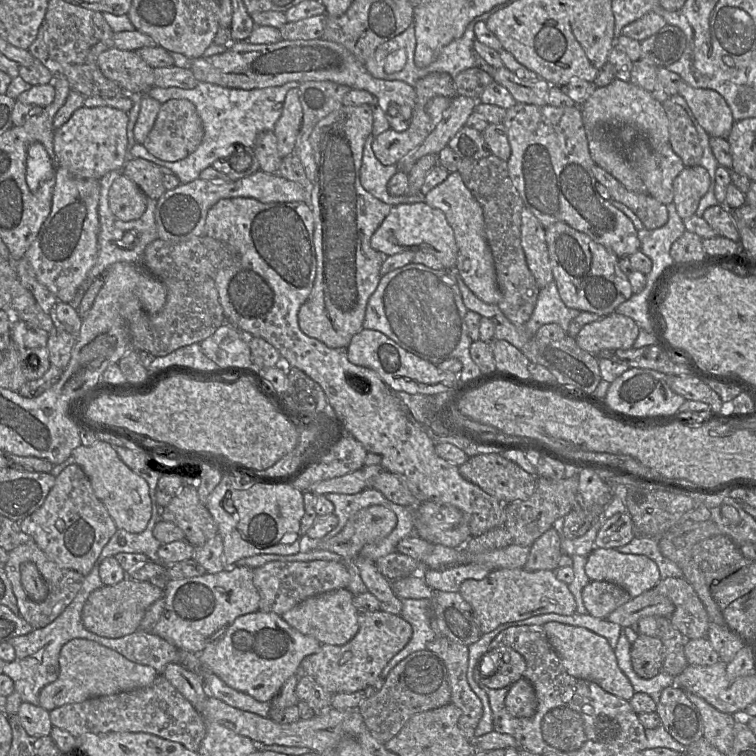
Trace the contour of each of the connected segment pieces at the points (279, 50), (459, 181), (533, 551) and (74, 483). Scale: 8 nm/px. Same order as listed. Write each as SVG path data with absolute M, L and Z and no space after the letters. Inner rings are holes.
M323 38L312 40L284 40L270 44L251 44L245 41L232 42L229 48L220 54L209 57L201 56L192 59L190 69L198 82L206 82L226 88L251 90L284 85L290 81L299 83L306 81L329 80L338 84L349 86L351 89L360 89L370 92L386 115L390 128L397 132L403 132L409 127L411 109L416 103L416 91L413 86L401 80L387 80L373 77L366 69L365 64L358 60L347 48L333 41ZM392 103L400 106L400 113L394 115L389 111Z
M449 173L442 183L425 195L425 202L430 207L441 210L453 229L458 249L456 272L480 300L498 305L501 292L497 285L493 255L485 235L483 209L464 184L461 174Z
M551 527L530 546L529 556L523 569L526 571L556 570L562 555L562 535Z
M76 463L67 466L55 479L44 503L19 522L45 555L59 567L86 576L117 527L103 503L94 494L84 471Z

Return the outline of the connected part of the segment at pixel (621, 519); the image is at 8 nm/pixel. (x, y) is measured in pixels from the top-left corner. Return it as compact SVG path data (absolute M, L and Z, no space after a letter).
M616 513L606 519L595 538L595 547L616 549L628 544L635 537L635 527L630 515Z

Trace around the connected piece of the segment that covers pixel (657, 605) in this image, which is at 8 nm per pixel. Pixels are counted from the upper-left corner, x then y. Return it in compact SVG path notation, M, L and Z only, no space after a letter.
M650 589L616 608L607 620L624 628L645 616L670 617L674 610L675 605L667 596Z

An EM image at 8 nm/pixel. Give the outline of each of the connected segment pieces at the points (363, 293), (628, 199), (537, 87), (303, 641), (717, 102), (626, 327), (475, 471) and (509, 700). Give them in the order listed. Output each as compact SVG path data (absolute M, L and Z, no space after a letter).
M369 104L345 106L322 118L310 135L316 162L316 179L311 186L310 206L314 216L316 278L308 299L298 311L301 331L330 348L347 348L355 334L363 329L368 300L381 278L382 253L370 245L373 233L389 214L392 206L375 198L360 183L360 168L367 137L372 133L373 113Z
M597 164L593 166L592 172L596 180L609 190L611 198L631 209L641 220L644 228L654 230L667 223L668 211L666 206L648 193L635 193L627 190L618 180Z
M506 67L495 68L492 78L504 86L519 103L537 106L549 105L547 104L547 94L551 85L542 78L521 79Z
M258 610L237 617L224 634L209 643L198 656L202 666L217 675L229 687L246 693L260 702L270 702L288 678L300 674L302 660L316 653L321 645L314 637L302 634L291 627L282 616Z
M682 82L678 95L684 98L692 116L710 137L727 139L735 121L729 106L719 93Z
M613 312L582 327L575 340L593 356L603 350L628 350L633 347L640 328L629 317Z
M500 453L469 457L458 467L460 475L501 503L525 500L535 488L533 476Z
M520 678L513 683L505 698L505 707L516 718L531 718L537 710L537 698L532 684Z

